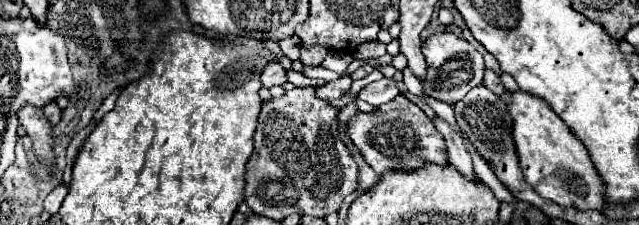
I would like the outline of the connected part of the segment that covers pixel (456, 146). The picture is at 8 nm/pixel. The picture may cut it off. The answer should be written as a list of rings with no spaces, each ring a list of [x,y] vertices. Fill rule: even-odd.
[[[436,119],[434,125],[436,125],[436,129],[438,129],[438,131],[444,135],[444,139],[446,139],[446,145],[448,145],[448,161],[450,161],[450,165],[454,165],[464,177],[474,179],[474,181],[480,181],[478,175],[476,175],[476,171],[474,171],[470,153],[466,151],[464,143],[462,143],[462,137],[460,137],[456,131],[452,131],[452,127],[450,127],[446,121],[442,121],[442,119]]]

